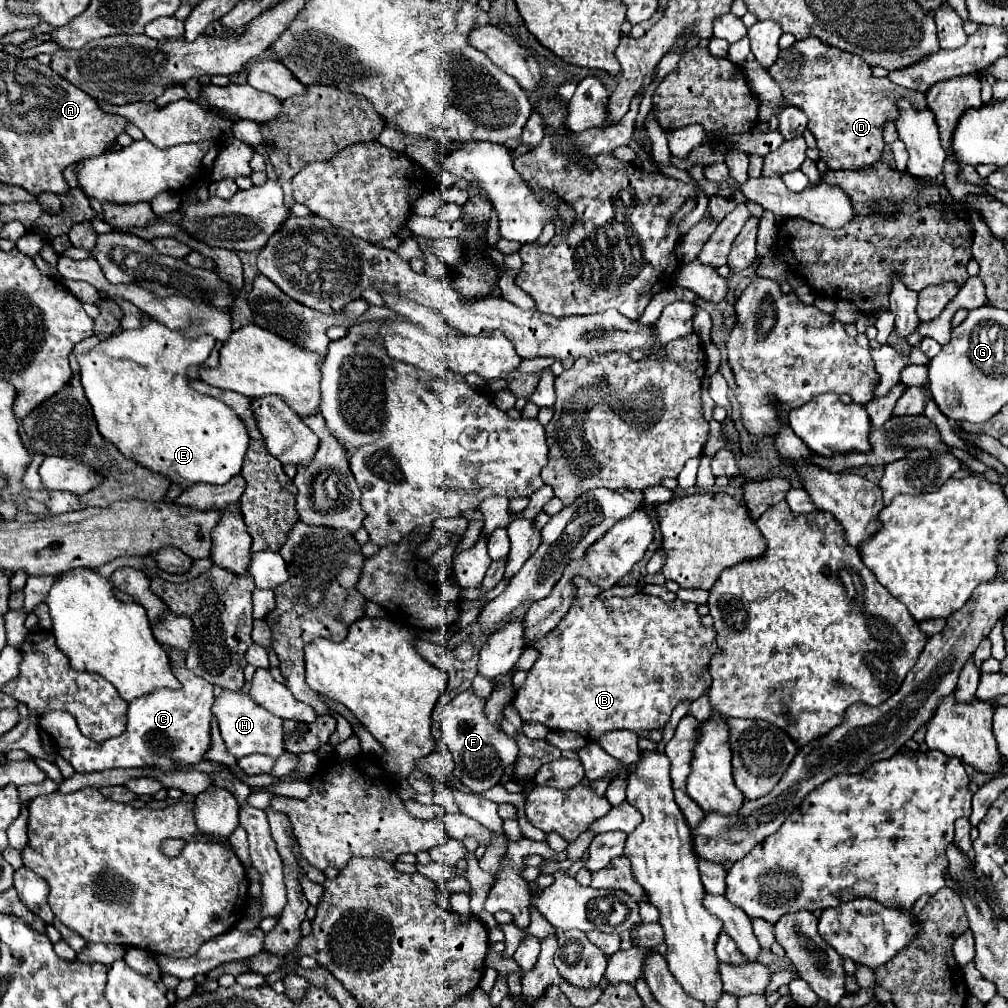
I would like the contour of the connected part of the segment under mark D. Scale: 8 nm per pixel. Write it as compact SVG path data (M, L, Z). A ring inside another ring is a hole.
M806 38L796 42L788 50L780 50L778 60L770 66L768 72L780 84L784 100L804 110L804 114L808 116L808 130L818 142L820 160L824 160L830 170L864 170L866 166L876 164L884 150L882 126L886 120L896 120L900 116L900 100L908 100L916 110L928 108L924 92L910 92L900 88L898 84L892 84L892 80L888 78L876 78L860 56L822 44L822 40L816 38Z

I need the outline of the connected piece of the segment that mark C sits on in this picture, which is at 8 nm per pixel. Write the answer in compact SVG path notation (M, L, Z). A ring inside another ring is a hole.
M170 646L172 672L180 680L182 688L158 688L146 696L132 700L128 708L128 728L102 744L86 738L76 720L68 712L46 712L40 716L40 728L48 732L54 742L58 754L72 764L78 774L104 772L112 768L166 768L166 770L182 770L192 764L204 760L204 754L212 746L212 712L210 706L214 702L214 686L204 678L188 672L184 650Z

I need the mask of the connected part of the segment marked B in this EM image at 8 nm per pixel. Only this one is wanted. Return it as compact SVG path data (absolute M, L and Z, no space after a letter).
M576 578L578 598L560 624L532 646L540 650L540 658L530 668L526 682L514 696L516 712L524 722L540 722L550 730L572 730L586 740L596 740L610 730L658 730L670 720L674 706L682 700L696 700L710 688L708 658L718 652L714 628L700 624L700 614L692 602L664 602L644 592L632 598L598 600L600 590L584 578Z

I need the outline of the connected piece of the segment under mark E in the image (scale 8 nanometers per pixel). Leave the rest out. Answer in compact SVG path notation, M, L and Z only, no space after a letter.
M142 312L144 324L134 330L122 330L116 336L110 336L98 342L84 354L78 354L80 378L86 398L92 406L94 418L98 422L100 434L110 440L126 458L168 476L172 482L178 482L182 488L208 482L222 486L230 482L236 474L240 474L244 466L244 456L248 450L248 432L244 422L216 398L196 392L190 386L188 366L200 364L210 356L210 350L216 344L212 336L184 338L180 330L170 330L164 324L152 320L146 312Z

